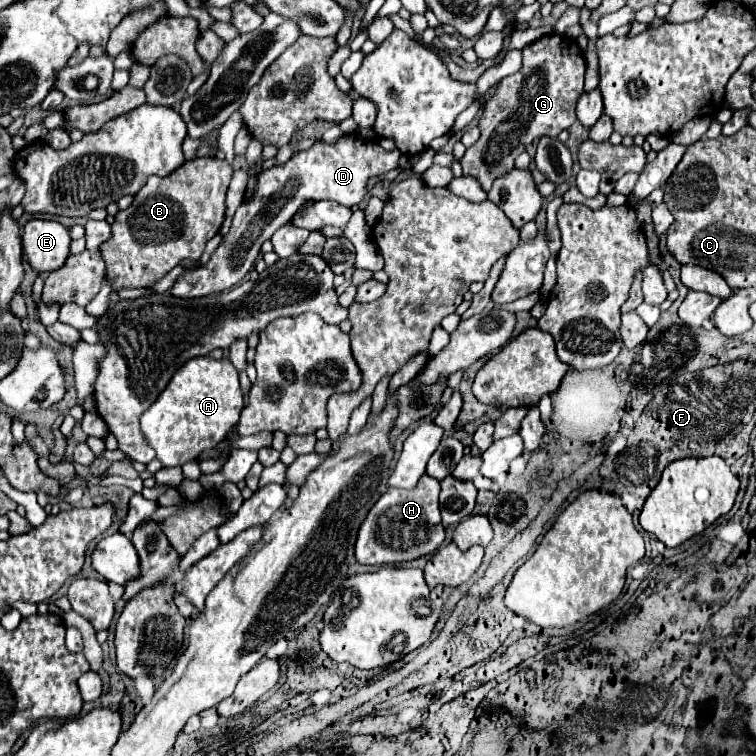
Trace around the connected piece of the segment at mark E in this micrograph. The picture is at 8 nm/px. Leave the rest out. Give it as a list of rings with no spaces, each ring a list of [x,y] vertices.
[[[30,220],[22,230],[22,246],[30,266],[38,272],[54,272],[70,256],[70,232],[56,220]]]

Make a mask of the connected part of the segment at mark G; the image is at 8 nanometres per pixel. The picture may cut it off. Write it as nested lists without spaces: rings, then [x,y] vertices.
[[[550,34],[542,36],[540,40],[534,40],[532,44],[524,46],[524,64],[520,72],[500,80],[498,92],[484,104],[484,112],[480,118],[480,140],[470,146],[460,160],[464,176],[472,176],[480,182],[484,192],[490,192],[490,186],[494,178],[500,178],[502,174],[508,174],[514,170],[514,160],[518,154],[526,150],[528,144],[532,144],[536,138],[550,134],[558,136],[562,130],[570,128],[576,122],[576,100],[584,90],[584,70],[586,70],[586,60],[582,50],[578,48],[576,40],[566,36],[566,34]]]

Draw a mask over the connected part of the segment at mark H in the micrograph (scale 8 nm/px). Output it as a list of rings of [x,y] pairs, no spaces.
[[[424,474],[414,490],[388,488],[386,494],[372,506],[366,520],[358,530],[356,560],[368,566],[380,566],[388,562],[406,562],[426,554],[432,554],[444,542],[444,526],[438,510],[440,482]]]

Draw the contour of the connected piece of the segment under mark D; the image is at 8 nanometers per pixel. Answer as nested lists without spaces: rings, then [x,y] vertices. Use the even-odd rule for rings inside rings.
[[[342,136],[336,144],[326,144],[318,140],[312,148],[294,154],[284,166],[274,166],[258,174],[258,186],[254,186],[254,198],[250,202],[242,202],[234,214],[232,228],[224,236],[222,244],[212,254],[210,262],[200,268],[186,272],[172,286],[174,296],[182,298],[198,298],[214,292],[230,290],[244,280],[244,276],[252,270],[256,256],[260,254],[260,246],[264,240],[296,214],[296,210],[308,200],[334,200],[342,206],[352,208],[360,204],[366,196],[366,182],[372,176],[384,176],[390,170],[398,168],[400,150],[386,152],[380,144],[362,140],[356,136]]]

